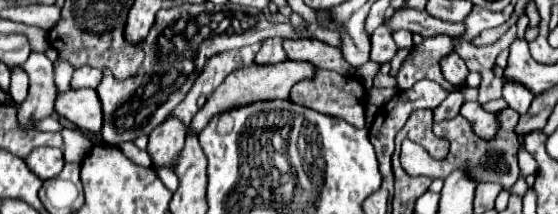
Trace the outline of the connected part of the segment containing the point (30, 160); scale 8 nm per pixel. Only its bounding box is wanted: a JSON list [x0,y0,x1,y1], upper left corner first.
[26,147,64,181]

